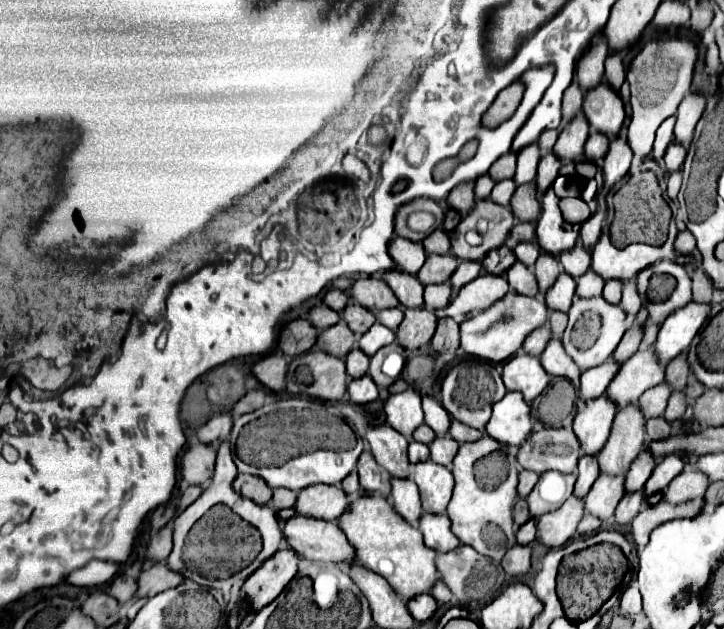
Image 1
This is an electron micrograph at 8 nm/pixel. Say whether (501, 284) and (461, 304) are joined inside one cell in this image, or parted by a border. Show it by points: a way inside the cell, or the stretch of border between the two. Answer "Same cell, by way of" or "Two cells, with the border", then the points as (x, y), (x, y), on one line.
Same cell, by way of (480, 290)

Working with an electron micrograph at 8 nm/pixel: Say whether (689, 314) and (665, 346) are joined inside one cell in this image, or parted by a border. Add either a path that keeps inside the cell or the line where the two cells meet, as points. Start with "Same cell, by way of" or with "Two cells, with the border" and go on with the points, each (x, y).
Same cell, by way of (677, 330)

